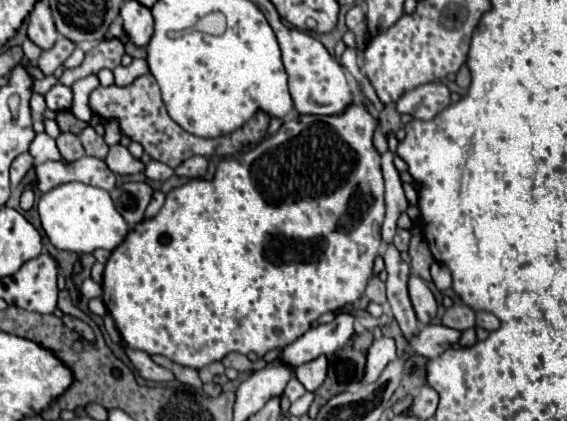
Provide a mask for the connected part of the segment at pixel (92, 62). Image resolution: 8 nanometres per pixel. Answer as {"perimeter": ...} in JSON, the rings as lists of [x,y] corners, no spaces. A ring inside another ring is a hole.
{"perimeter":[[[118,38],[102,40],[90,52],[86,52],[86,58],[84,58],[84,62],[78,68],[64,70],[64,74],[60,78],[60,84],[72,86],[76,80],[86,78],[90,74],[96,74],[102,68],[114,69],[121,64],[123,56],[124,44],[122,44],[122,40],[118,40]]]}

